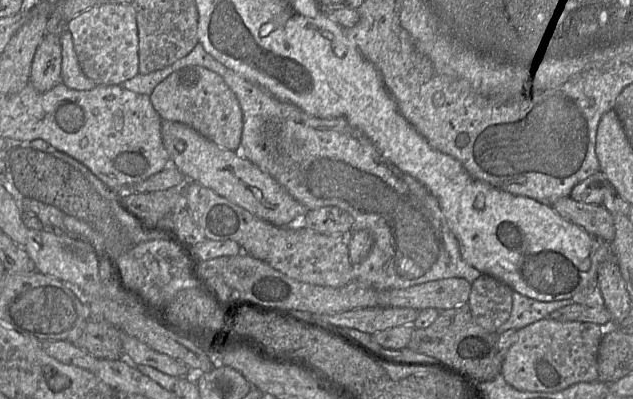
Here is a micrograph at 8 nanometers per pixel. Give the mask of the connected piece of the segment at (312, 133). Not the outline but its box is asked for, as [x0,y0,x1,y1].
[122,42,483,290]

